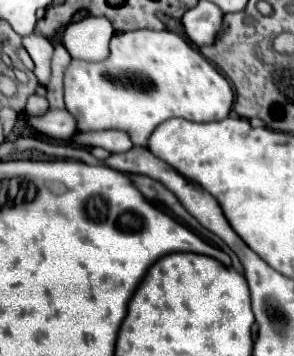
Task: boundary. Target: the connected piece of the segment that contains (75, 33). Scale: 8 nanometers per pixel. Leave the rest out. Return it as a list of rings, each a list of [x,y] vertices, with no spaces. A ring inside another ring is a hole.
[[[86,17],[78,23],[70,23],[62,33],[62,43],[72,59],[82,59],[90,63],[106,61],[110,55],[110,39],[114,27],[106,17]]]

